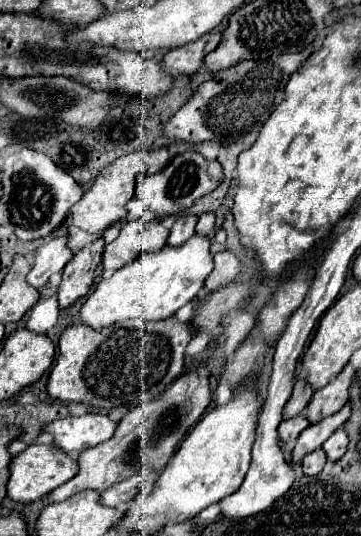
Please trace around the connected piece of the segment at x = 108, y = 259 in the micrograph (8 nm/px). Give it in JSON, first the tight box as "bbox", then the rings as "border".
{"bbox":[102,219,168,269],"border":[[[136,219],[132,223],[124,223],[120,235],[104,249],[102,265],[104,269],[122,269],[126,263],[132,263],[144,251],[158,251],[166,245],[168,229],[160,223],[160,219]]]}

